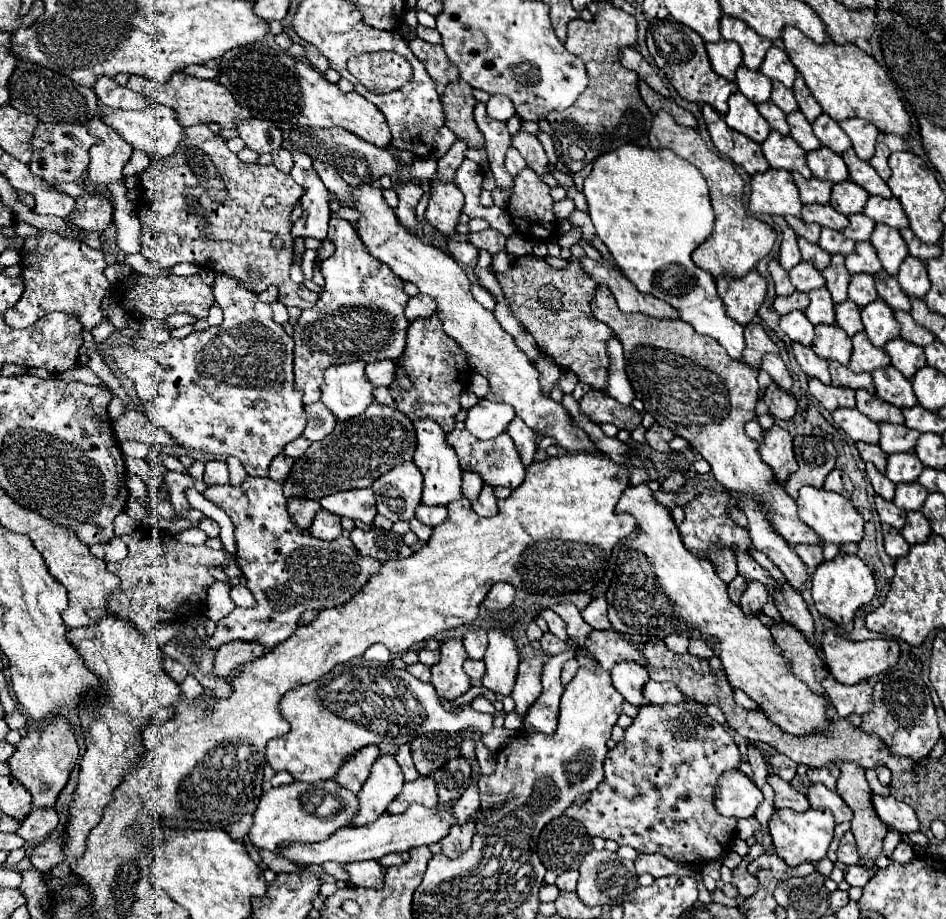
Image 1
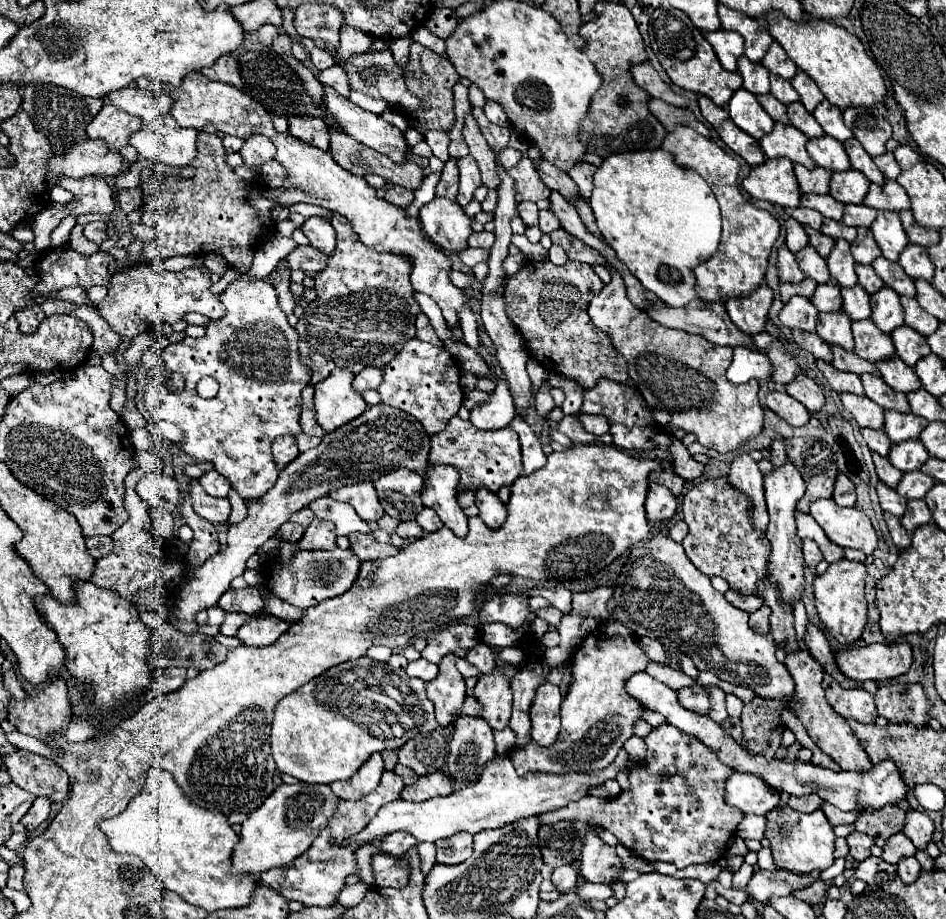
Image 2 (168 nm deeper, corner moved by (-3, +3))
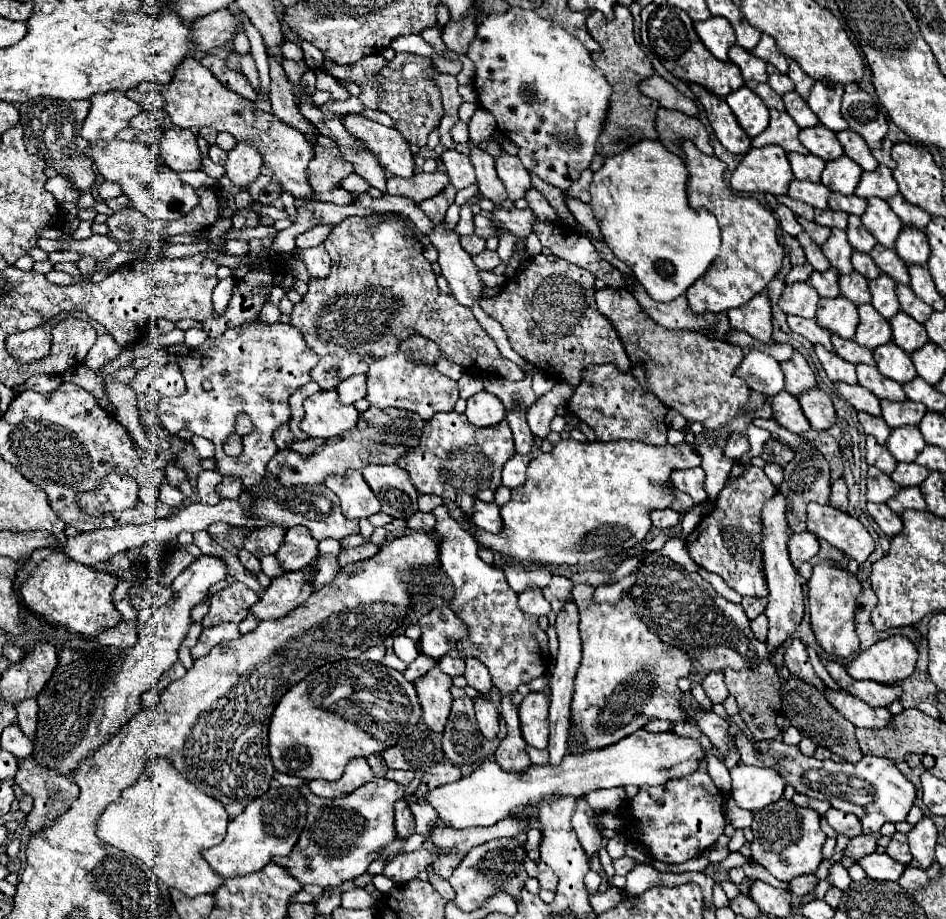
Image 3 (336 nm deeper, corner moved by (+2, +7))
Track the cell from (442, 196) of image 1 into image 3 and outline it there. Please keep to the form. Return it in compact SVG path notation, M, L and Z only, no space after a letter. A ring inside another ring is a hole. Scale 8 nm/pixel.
M441 221L427 237L439 251L437 263L441 267L441 275L453 289L453 297L461 305L471 307L473 301L483 293L483 283L477 275L477 267L473 265L471 255L459 243L461 235L457 235L455 229L447 229L447 223Z

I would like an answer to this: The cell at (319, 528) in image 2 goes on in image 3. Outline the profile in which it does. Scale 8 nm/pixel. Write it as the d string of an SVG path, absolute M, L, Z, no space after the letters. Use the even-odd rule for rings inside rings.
M303 525L293 527L287 531L285 541L281 549L277 551L277 559L281 561L283 569L287 571L299 571L313 561L313 557L319 555L319 541L305 529Z

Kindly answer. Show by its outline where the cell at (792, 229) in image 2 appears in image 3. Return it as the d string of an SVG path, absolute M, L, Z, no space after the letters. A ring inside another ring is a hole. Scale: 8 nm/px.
M779 205L779 207L775 209L775 215L777 215L779 225L781 225L781 229L783 229L785 233L789 233L789 235L797 237L797 235L803 231L803 227L797 223L795 215L793 215L785 205Z

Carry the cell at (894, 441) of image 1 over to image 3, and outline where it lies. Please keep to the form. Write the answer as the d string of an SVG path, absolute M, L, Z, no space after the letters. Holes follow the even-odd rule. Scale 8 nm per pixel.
M881 401L881 409L883 409L883 419L891 429L903 425L917 425L927 413L925 405L913 401L903 401L903 403Z

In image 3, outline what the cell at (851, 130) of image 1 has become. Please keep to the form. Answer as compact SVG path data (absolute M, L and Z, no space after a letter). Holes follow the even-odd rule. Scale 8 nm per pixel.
M865 91L845 93L841 113L849 123L849 129L859 133L869 149L879 149L883 137L887 135L887 119L875 99Z

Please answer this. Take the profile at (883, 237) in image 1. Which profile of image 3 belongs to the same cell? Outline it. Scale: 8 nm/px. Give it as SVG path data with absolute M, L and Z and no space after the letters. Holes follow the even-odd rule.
M867 199L869 207L863 213L861 221L863 225L869 229L869 233L887 249L893 249L895 239L901 231L901 221L897 221L897 215L893 213L893 209L887 205L887 201L883 199Z

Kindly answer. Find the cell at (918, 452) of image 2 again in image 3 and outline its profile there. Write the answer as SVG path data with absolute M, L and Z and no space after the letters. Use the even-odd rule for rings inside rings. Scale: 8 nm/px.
M901 427L891 431L885 445L897 461L915 461L915 457L923 451L925 441L919 427Z

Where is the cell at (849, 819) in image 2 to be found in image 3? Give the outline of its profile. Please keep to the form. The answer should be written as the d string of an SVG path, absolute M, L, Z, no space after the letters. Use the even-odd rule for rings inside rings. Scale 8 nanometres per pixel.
M831 807L823 817L825 817L825 821L827 821L837 833L845 833L847 837L857 837L857 835L863 833L863 831L861 831L861 823L859 823L857 815L853 815L853 813L843 813L843 811Z

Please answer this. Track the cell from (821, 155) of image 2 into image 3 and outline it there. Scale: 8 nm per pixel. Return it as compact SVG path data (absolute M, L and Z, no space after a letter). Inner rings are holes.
M823 125L801 129L799 141L809 149L809 153L821 157L823 161L833 161L843 155L841 143L837 141L835 133L831 129L825 129Z

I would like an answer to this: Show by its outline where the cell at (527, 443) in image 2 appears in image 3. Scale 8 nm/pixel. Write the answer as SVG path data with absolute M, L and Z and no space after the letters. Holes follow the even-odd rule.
M515 455L505 467L503 467L503 485L513 489L525 483L525 469L531 463L531 455Z

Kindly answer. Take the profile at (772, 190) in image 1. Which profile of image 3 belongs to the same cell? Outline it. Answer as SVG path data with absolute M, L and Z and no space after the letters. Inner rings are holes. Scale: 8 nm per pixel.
M777 145L749 149L731 175L731 187L735 191L761 191L775 197L787 195L791 181L793 173L789 169L787 155Z

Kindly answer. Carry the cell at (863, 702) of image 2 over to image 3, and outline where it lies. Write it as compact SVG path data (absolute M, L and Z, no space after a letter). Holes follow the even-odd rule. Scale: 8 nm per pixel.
M825 689L827 701L845 717L849 719L855 727L867 727L867 729L879 729L889 725L891 713L885 707L871 707L865 701L857 699L855 695L847 691L833 691Z

